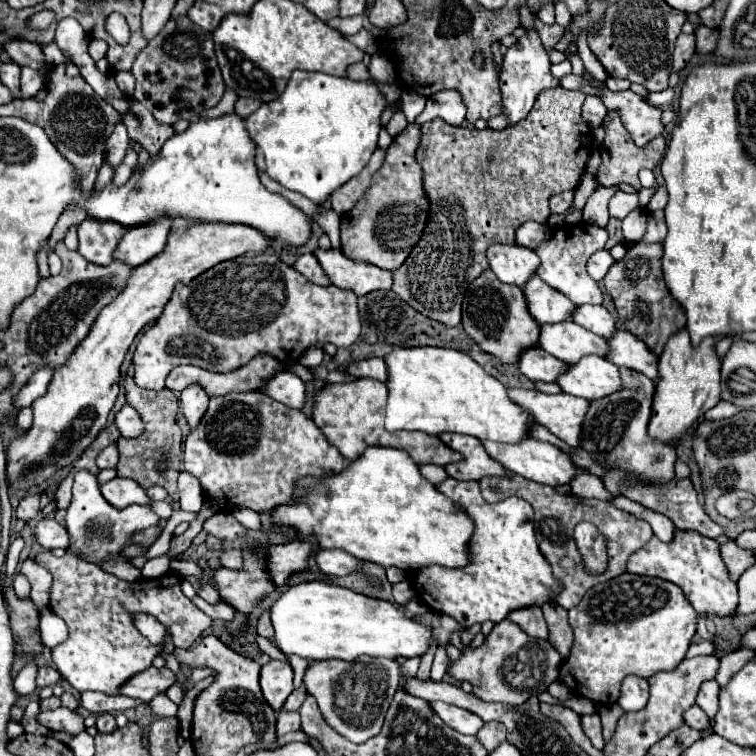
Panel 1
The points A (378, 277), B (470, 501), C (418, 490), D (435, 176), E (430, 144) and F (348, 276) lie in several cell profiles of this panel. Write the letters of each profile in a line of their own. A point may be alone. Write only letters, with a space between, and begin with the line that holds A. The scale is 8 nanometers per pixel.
A F
B
C
D E

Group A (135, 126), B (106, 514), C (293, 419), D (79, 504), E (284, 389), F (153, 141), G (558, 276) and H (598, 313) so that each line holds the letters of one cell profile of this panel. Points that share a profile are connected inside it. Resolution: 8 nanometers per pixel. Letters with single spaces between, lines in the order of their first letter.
A F
B D
C
E
G
H

